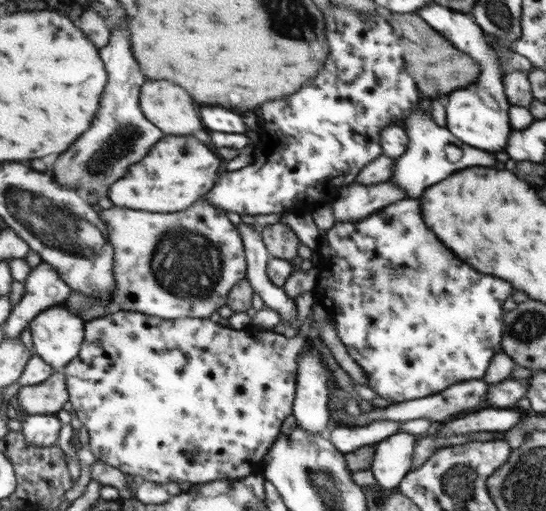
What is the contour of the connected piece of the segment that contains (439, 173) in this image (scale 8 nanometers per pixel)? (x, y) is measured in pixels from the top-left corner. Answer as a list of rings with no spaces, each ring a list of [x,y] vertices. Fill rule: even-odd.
[[[419,104],[412,110],[412,113],[402,119],[402,129],[407,137],[407,148],[400,158],[394,160],[392,175],[387,181],[396,184],[409,198],[419,198],[423,188],[447,178],[455,170],[461,170],[467,166],[493,166],[495,164],[495,158],[491,154],[477,148],[469,148],[463,142],[455,140],[445,128],[439,128],[433,121],[431,113],[423,111]],[[447,146],[457,148],[461,154],[447,154],[445,152]]]

